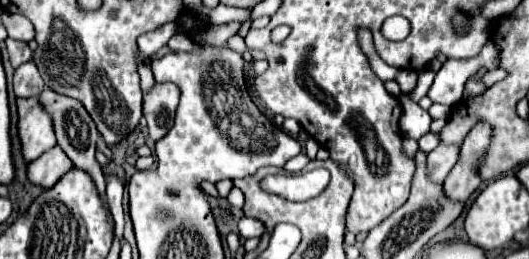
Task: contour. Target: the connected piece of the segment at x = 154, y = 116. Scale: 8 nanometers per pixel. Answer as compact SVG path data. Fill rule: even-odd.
M161 83L151 89L143 99L143 115L147 119L147 137L151 141L163 139L173 125L175 109L179 103L179 87L173 83Z

